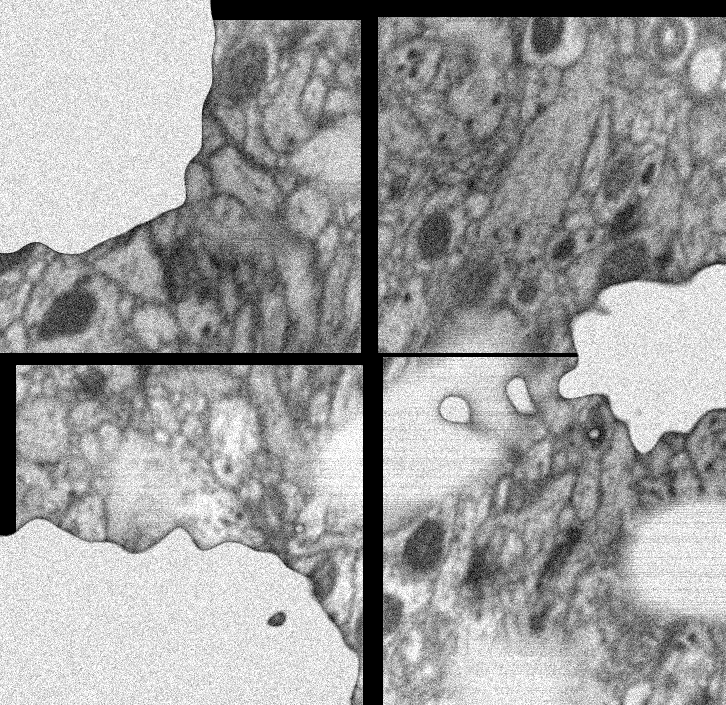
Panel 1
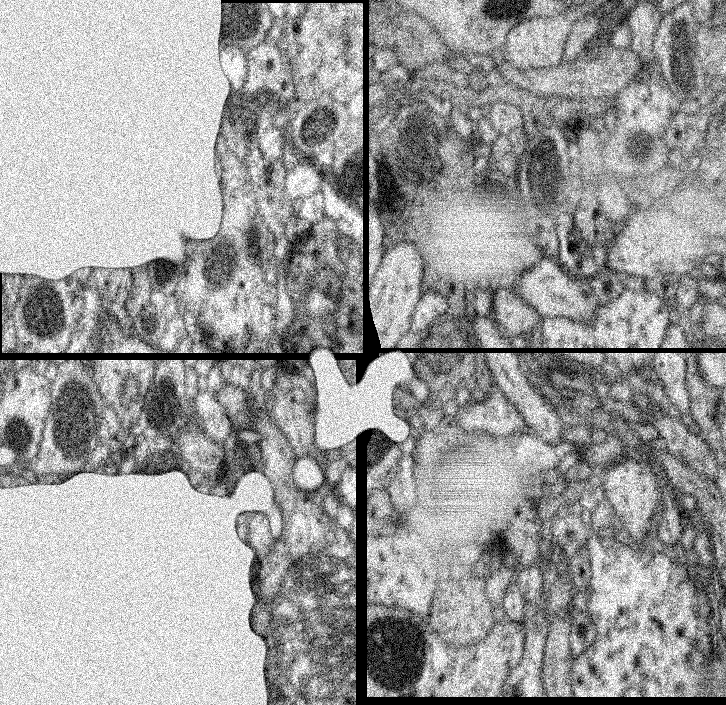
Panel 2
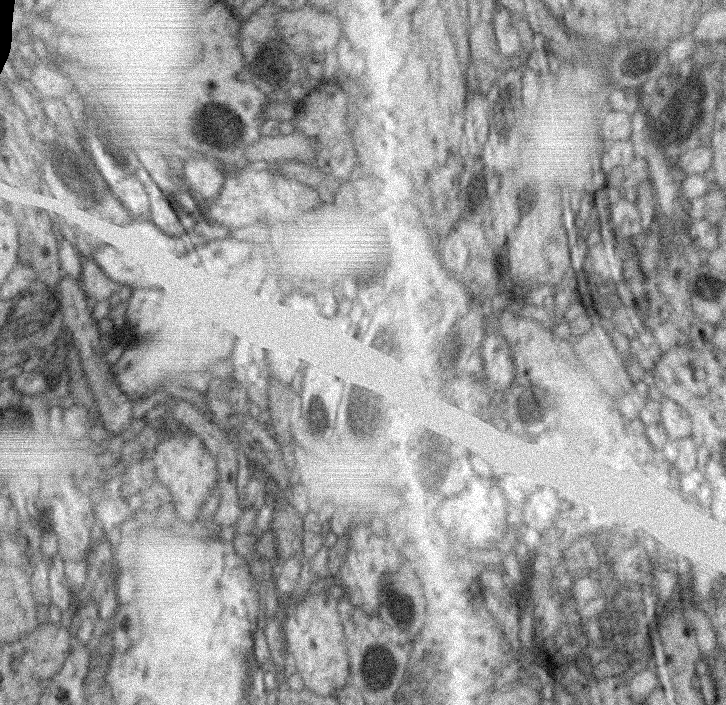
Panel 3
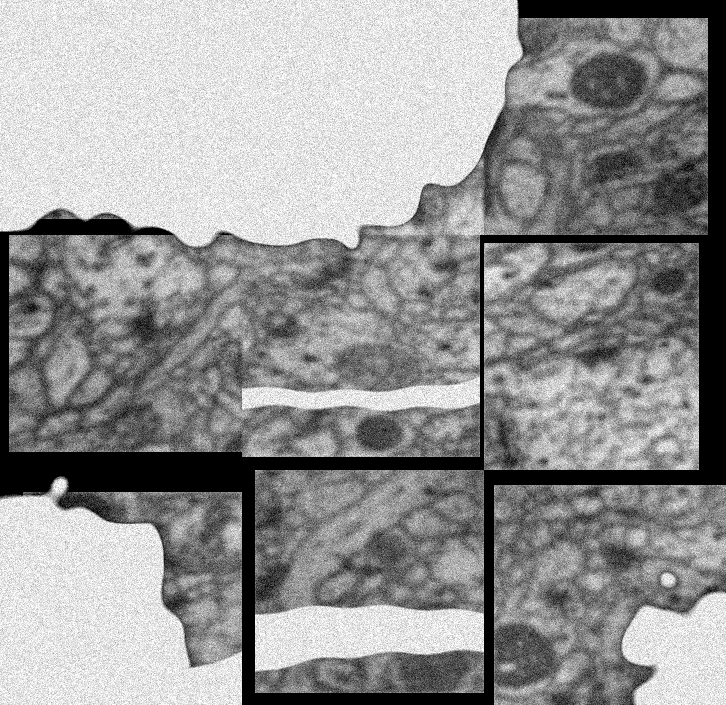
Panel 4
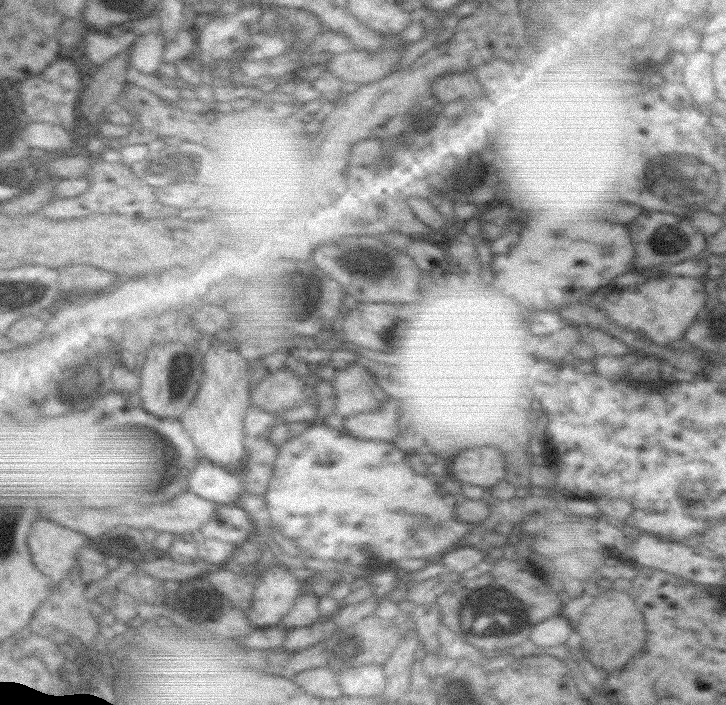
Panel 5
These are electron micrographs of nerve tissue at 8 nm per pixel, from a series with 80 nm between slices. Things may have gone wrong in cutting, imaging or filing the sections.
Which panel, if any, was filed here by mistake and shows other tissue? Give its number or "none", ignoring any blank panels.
none

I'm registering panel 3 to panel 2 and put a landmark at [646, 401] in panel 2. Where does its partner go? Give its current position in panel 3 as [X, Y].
[221, 385]

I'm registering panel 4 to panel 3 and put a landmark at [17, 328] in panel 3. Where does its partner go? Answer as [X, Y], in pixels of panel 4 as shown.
[155, 429]

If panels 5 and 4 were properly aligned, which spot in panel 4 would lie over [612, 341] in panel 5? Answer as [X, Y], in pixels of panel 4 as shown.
[555, 324]

